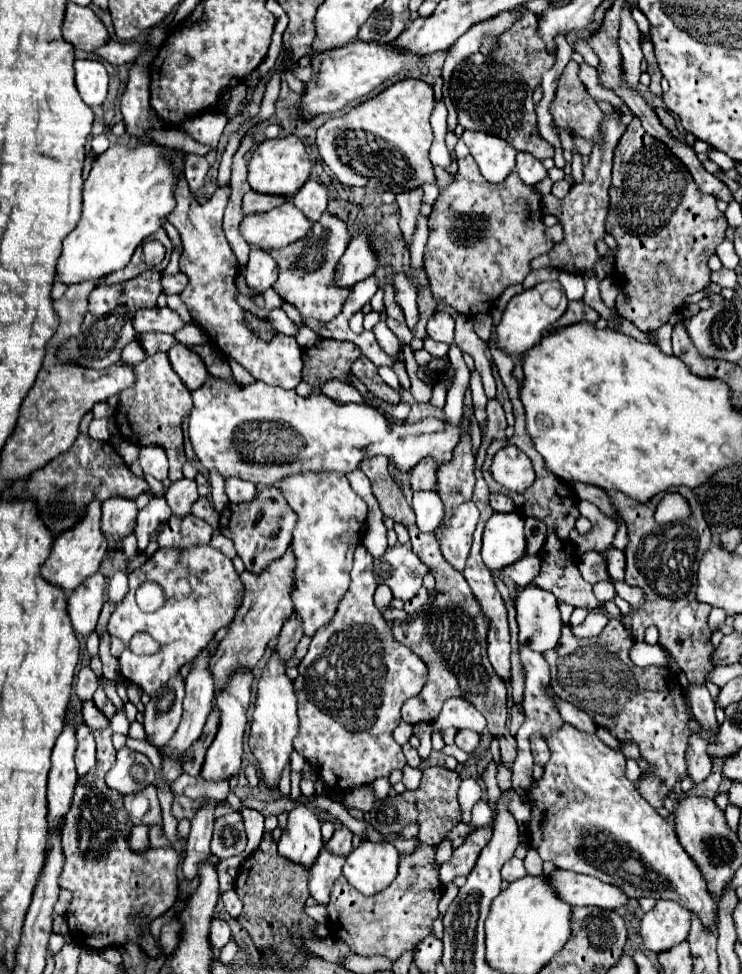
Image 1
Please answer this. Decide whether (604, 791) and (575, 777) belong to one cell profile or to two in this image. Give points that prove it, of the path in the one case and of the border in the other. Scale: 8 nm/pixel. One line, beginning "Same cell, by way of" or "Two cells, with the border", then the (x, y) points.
Same cell, by way of (576, 778)

